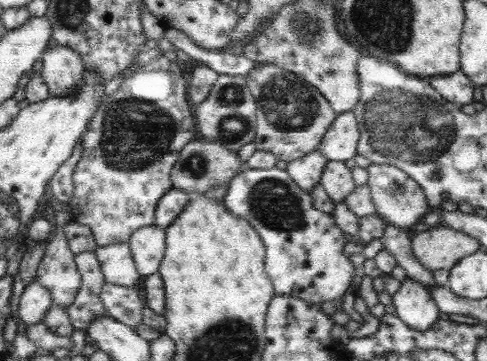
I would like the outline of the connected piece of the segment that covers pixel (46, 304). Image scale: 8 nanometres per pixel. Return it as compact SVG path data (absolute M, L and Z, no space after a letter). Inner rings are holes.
M35 279L26 287L20 299L19 316L23 324L29 328L44 323L54 307L54 302L51 291Z

